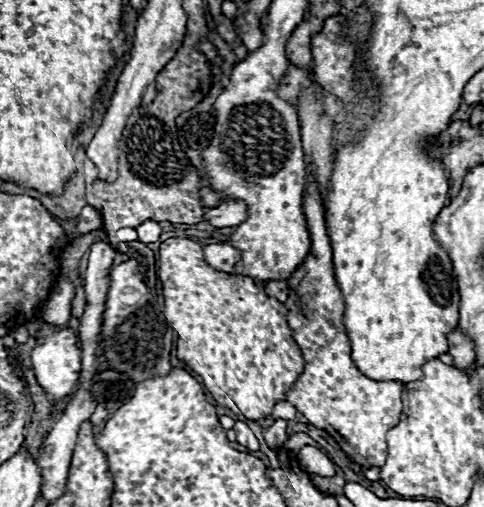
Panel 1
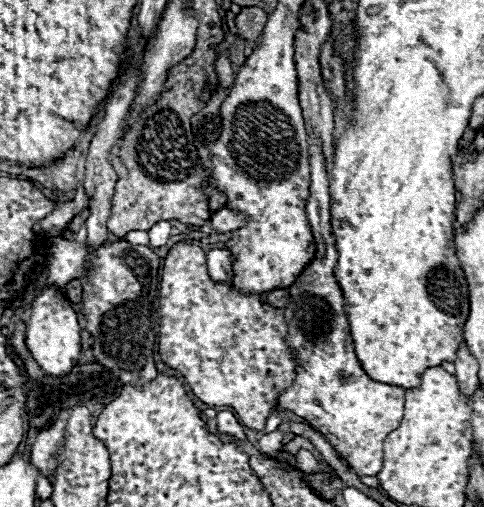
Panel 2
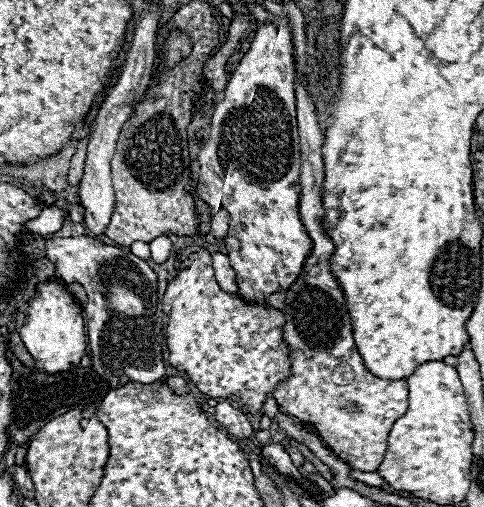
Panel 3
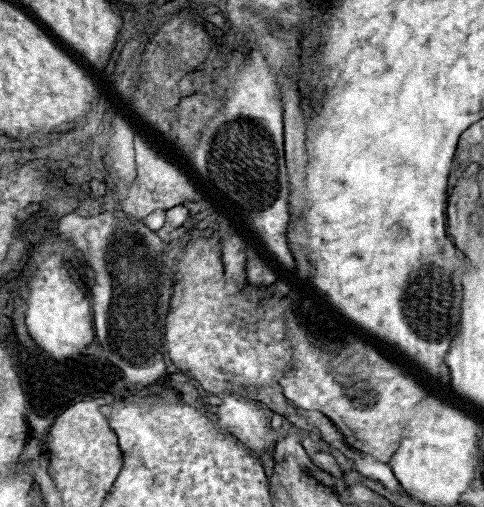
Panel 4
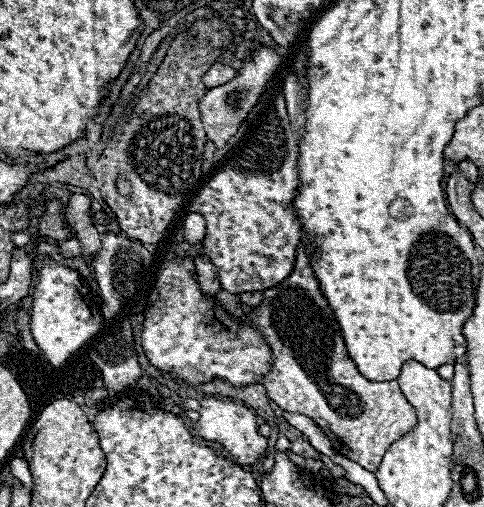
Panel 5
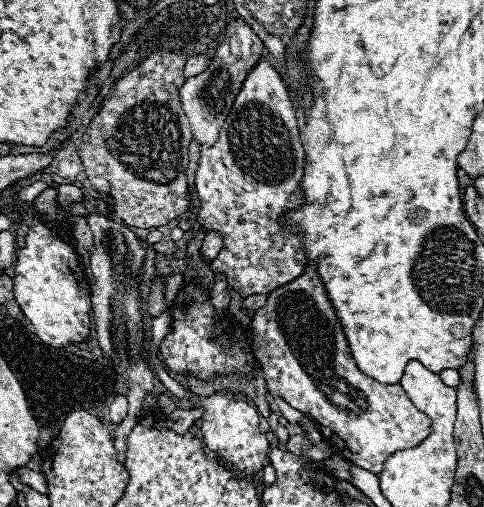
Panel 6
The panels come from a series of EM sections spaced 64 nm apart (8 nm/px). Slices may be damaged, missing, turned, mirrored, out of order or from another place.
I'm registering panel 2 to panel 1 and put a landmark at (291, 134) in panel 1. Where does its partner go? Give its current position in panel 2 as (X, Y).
(296, 140)

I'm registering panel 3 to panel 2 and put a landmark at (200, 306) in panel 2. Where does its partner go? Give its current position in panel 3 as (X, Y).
(208, 310)

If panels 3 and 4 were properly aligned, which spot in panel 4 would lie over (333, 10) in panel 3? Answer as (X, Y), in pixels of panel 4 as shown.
(331, 30)

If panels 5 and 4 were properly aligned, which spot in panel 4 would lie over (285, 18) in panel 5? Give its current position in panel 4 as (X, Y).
(259, 19)

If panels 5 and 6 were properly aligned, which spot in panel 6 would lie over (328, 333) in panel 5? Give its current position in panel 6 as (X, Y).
(331, 328)

